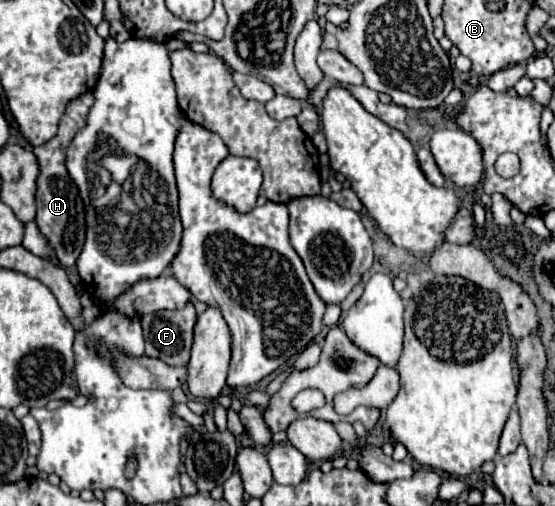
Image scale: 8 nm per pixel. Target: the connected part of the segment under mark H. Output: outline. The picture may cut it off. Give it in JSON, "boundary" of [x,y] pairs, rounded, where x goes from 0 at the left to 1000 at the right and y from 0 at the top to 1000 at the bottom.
{"boundary":[[[153,182],[142,194],[128,198],[106,237],[103,265],[88,281],[81,281],[74,289],[45,285],[45,291],[67,308],[70,328],[74,328],[74,348],[67,356],[67,387],[63,387],[67,391],[67,431],[63,435],[70,443],[74,458],[85,466],[88,482],[99,490],[99,506],[103,506],[106,522],[114,522],[117,530],[132,526],[139,518],[139,506],[146,502],[146,490],[153,482],[153,455],[157,455],[153,407],[150,407],[142,372],[135,368],[135,360],[128,356],[128,348],[117,332],[117,289],[128,285],[135,261],[146,253],[146,245],[153,245],[153,229],[157,229],[157,217],[164,213],[164,206],[168,206],[164,182]]]}

